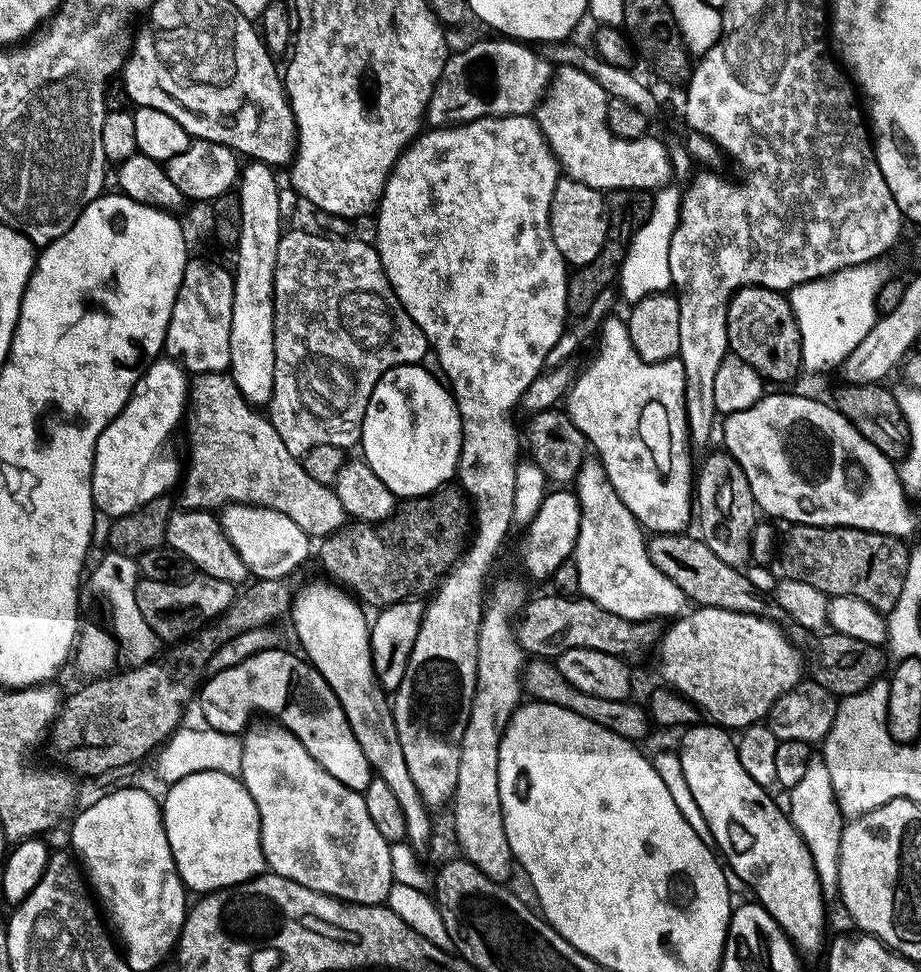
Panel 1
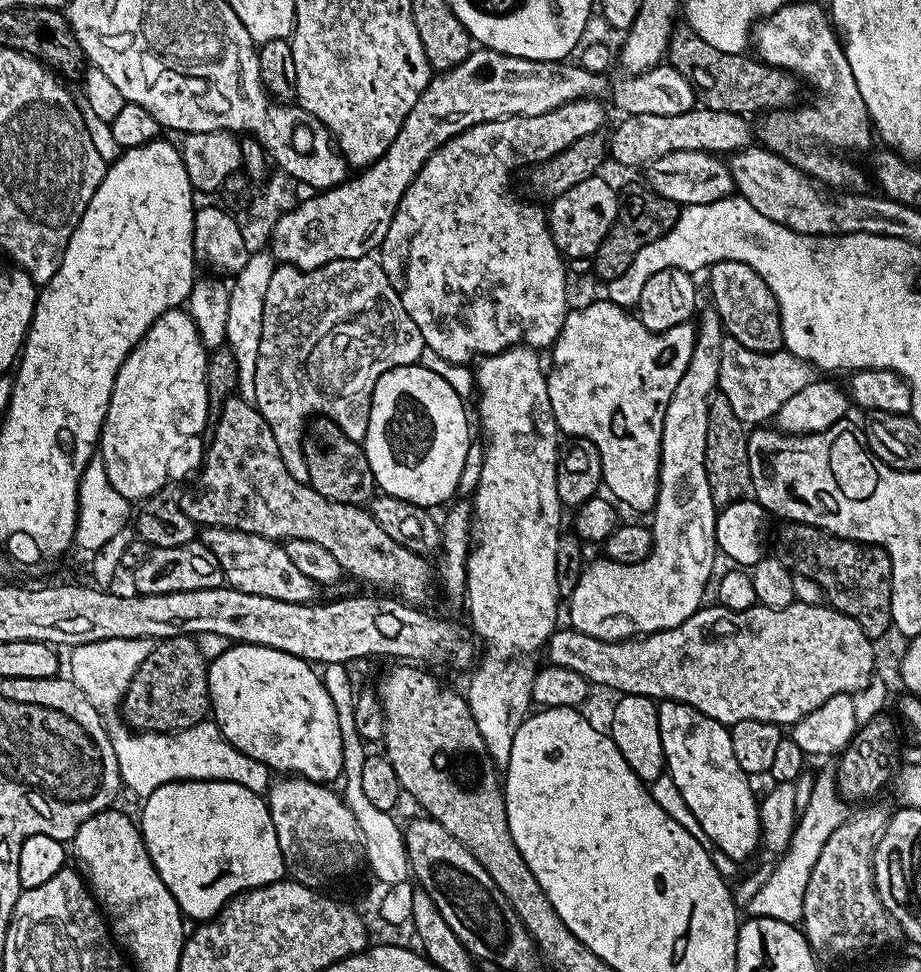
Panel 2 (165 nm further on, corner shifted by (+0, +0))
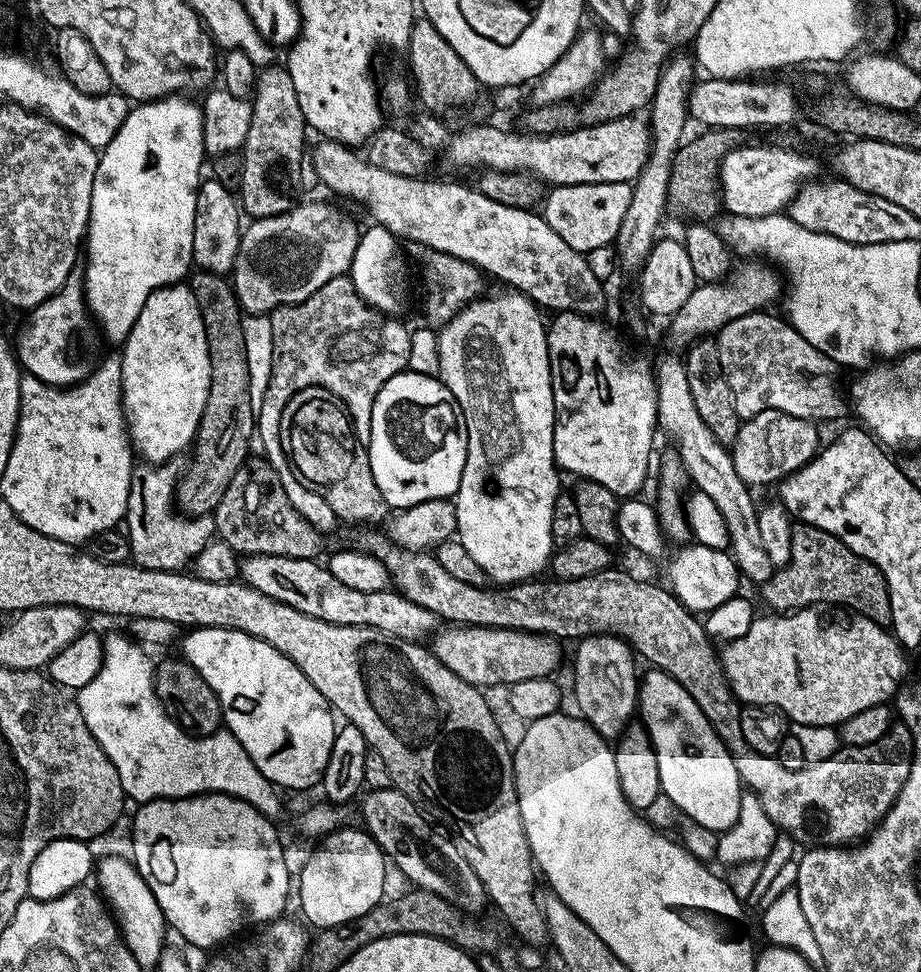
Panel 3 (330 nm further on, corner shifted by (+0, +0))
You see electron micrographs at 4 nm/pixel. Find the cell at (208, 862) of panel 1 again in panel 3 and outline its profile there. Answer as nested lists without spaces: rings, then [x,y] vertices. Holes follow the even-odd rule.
[[[210,792],[202,796],[186,796],[179,800],[150,800],[144,803],[141,803],[139,805],[140,808],[136,812],[136,817],[132,820],[132,853],[130,853],[130,859],[133,864],[135,864],[136,869],[142,874],[142,878],[146,882],[146,886],[150,886],[150,894],[154,894],[154,898],[158,900],[158,906],[162,910],[162,914],[164,915],[164,922],[165,925],[169,929],[172,928],[174,931],[177,932],[178,935],[181,936],[181,941],[183,941],[184,944],[193,944],[194,946],[198,946],[199,948],[205,949],[205,950],[212,950],[215,949],[217,946],[215,944],[220,944],[223,942],[223,940],[228,940],[231,938],[232,935],[235,934],[235,932],[240,932],[243,930],[243,928],[251,929],[253,926],[263,926],[273,920],[279,920],[281,917],[285,915],[284,907],[288,904],[288,860],[286,857],[284,857],[284,848],[282,845],[280,845],[280,836],[278,833],[276,833],[276,828],[271,819],[267,816],[263,816],[263,814],[260,813],[259,810],[257,810],[256,807],[252,804],[246,803],[245,800],[239,800],[238,798],[234,798],[233,796],[227,796],[226,794],[222,794],[221,792]]]

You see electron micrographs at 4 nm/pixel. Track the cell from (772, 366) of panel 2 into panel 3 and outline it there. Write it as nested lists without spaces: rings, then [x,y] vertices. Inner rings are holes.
[[[768,310],[751,312],[742,318],[734,318],[721,328],[715,337],[718,358],[722,358],[722,370],[730,390],[734,394],[734,410],[741,421],[762,414],[762,410],[782,410],[794,414],[794,418],[806,418],[813,422],[836,420],[850,412],[850,404],[836,385],[838,365],[822,354],[787,319],[771,316]]]

